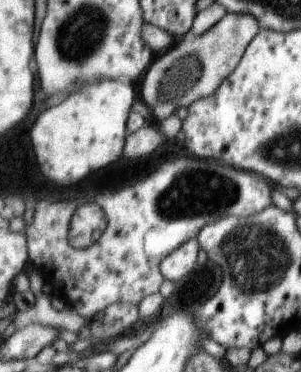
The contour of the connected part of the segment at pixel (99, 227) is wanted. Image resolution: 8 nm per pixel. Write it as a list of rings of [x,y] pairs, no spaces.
[[[96,203],[78,206],[71,218],[68,240],[73,248],[82,250],[99,239],[106,226],[106,217]]]

